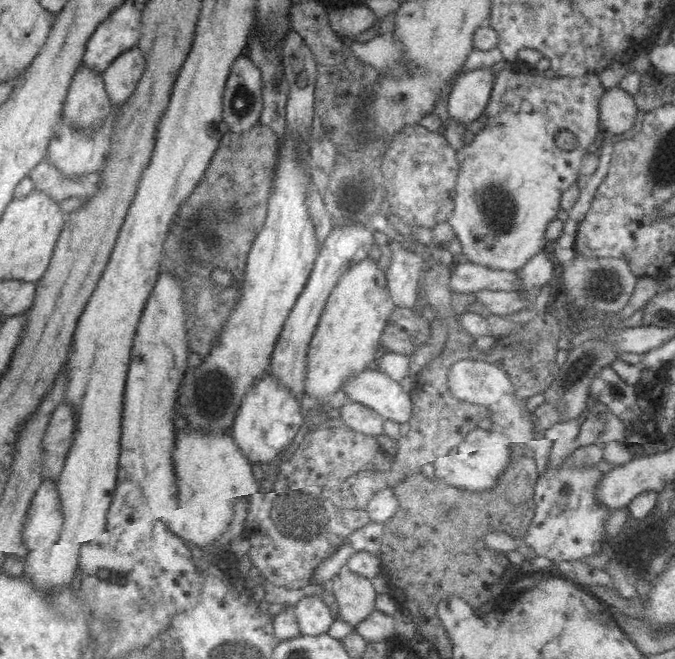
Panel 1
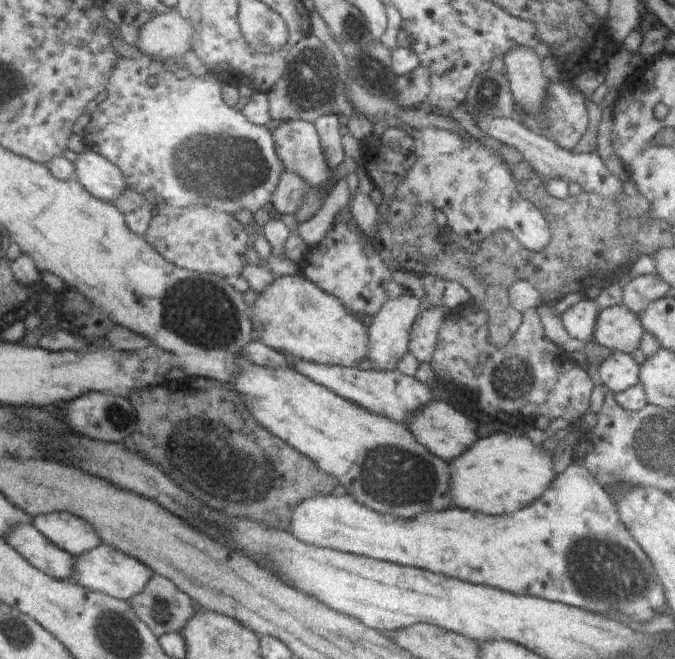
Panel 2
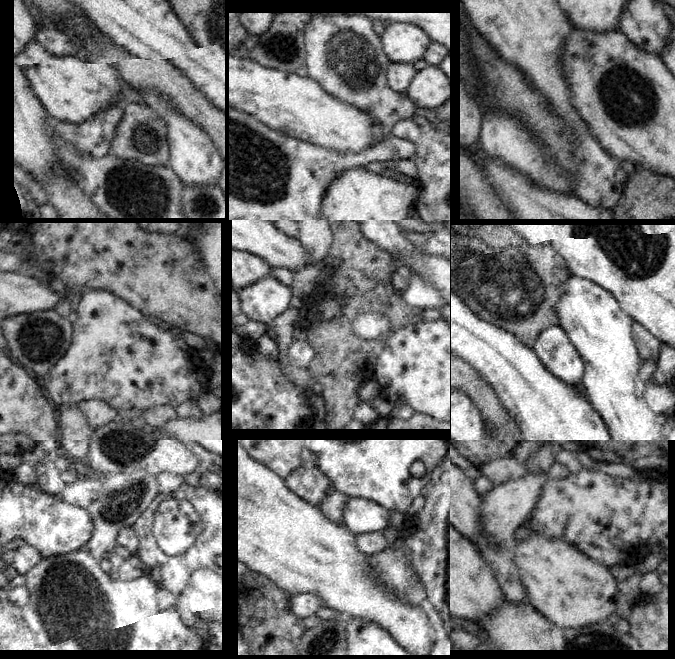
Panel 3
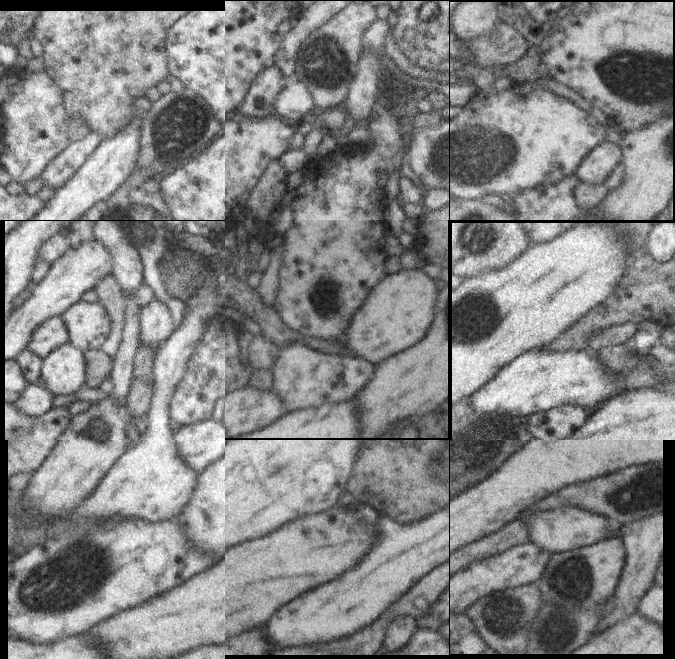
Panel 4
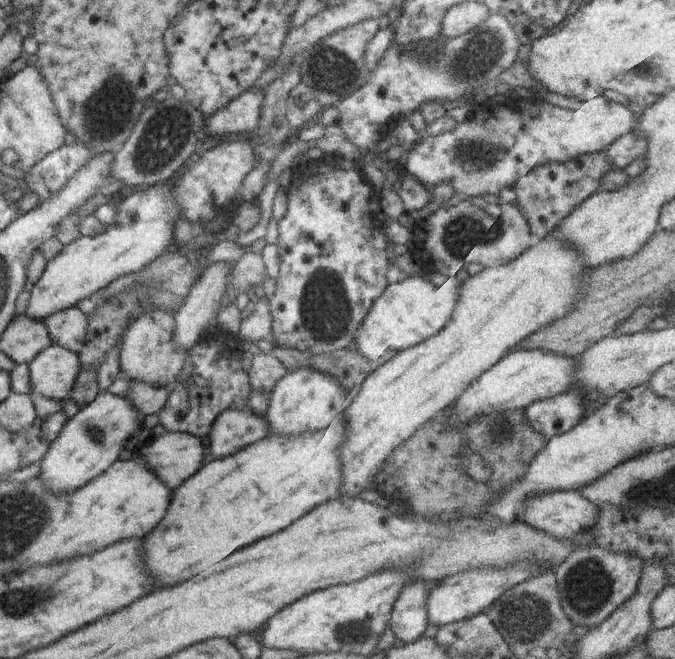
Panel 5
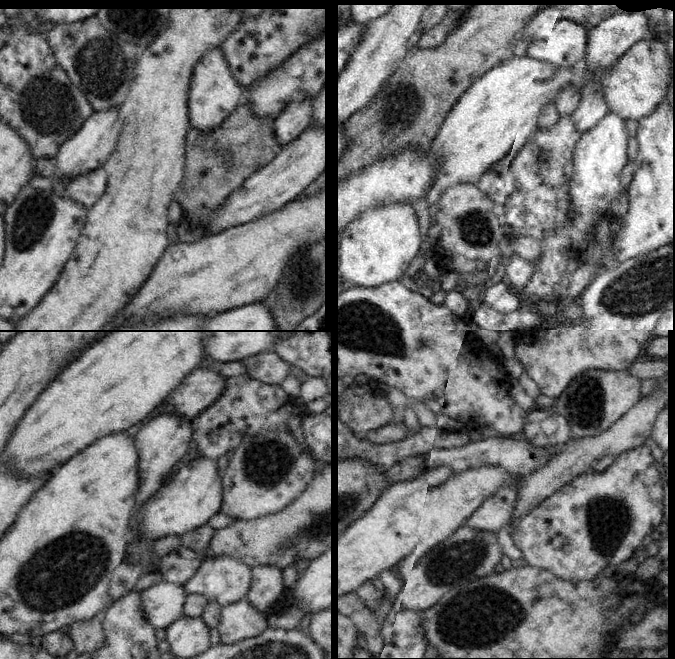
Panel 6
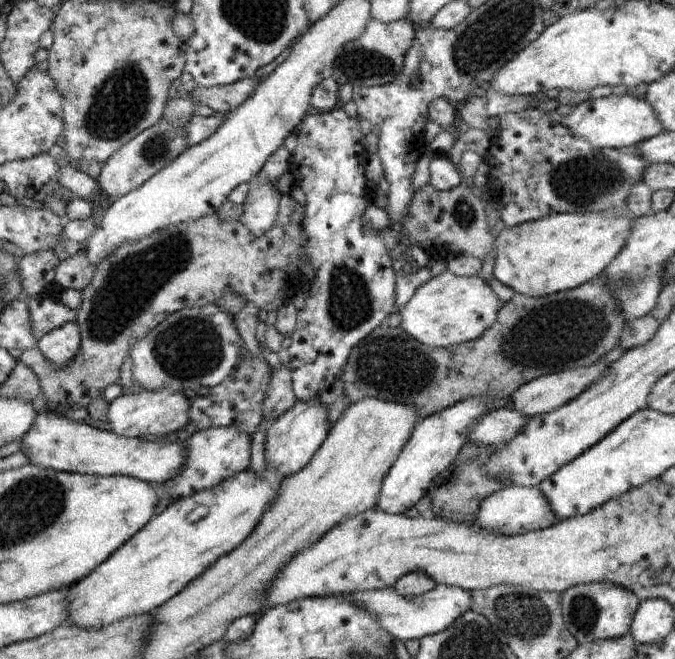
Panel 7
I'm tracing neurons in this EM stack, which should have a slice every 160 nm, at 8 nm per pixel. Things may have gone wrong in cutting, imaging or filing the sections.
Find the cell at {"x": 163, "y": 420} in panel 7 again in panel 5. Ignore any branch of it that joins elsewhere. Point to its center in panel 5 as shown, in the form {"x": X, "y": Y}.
{"x": 90, "y": 444}

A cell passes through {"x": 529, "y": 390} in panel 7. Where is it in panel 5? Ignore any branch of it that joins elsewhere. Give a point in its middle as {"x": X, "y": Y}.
{"x": 616, "y": 364}

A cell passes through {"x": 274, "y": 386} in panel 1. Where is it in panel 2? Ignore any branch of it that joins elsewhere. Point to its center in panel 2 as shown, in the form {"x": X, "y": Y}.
{"x": 445, "y": 433}

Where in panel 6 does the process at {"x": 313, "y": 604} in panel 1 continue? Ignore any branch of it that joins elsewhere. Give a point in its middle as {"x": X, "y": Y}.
{"x": 224, "y": 579}

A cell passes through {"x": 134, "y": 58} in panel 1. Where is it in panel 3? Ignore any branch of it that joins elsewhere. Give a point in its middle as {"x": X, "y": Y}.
{"x": 458, "y": 417}

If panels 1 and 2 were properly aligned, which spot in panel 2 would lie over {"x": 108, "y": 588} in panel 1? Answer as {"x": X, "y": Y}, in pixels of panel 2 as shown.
{"x": 571, "y": 571}

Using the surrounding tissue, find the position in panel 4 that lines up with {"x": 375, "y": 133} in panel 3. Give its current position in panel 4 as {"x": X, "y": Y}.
{"x": 88, "y": 438}

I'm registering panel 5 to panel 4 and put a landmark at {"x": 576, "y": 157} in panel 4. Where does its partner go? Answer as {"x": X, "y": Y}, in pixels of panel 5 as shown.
{"x": 586, "y": 148}

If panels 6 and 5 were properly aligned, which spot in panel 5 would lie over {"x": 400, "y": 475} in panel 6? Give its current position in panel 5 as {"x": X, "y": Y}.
{"x": 201, "y": 226}

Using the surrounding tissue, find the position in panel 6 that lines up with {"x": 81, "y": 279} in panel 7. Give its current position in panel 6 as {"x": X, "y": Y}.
{"x": 305, "y": 582}

